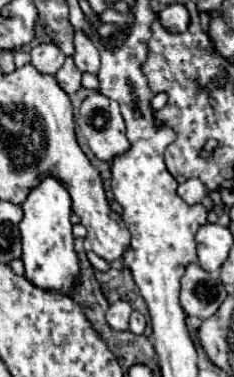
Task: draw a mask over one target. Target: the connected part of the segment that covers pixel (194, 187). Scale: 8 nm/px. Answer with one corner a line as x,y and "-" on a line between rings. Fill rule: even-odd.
189,179
189,181
185,181
185,183
181,183
181,185
177,187
177,193
179,193
179,197
181,197
185,203
197,205
197,203
201,203
201,201
205,199
207,189
205,189
205,185
203,185
199,179

